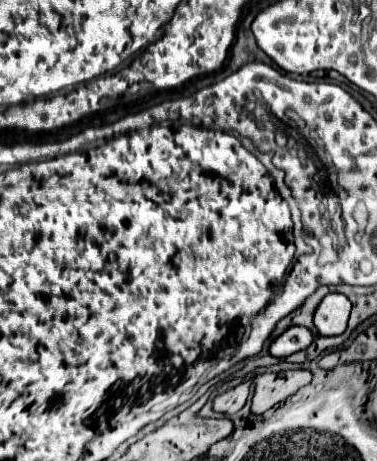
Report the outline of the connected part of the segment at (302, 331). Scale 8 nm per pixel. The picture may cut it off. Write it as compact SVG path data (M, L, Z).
M289 327L285 329L271 345L269 345L269 353L273 357L287 357L295 351L301 351L305 347L309 347L313 341L313 335L309 329L305 327Z

